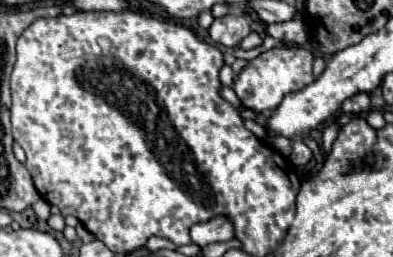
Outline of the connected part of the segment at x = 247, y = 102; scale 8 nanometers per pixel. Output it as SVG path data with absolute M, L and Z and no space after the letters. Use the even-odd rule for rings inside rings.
M273 48L267 50L263 54L259 54L257 58L251 60L251 64L237 76L237 80L233 82L233 90L237 94L237 98L241 100L241 104L253 112L269 112L275 110L283 96L295 90L305 88L307 84L311 84L315 80L313 76L313 52L309 48Z

